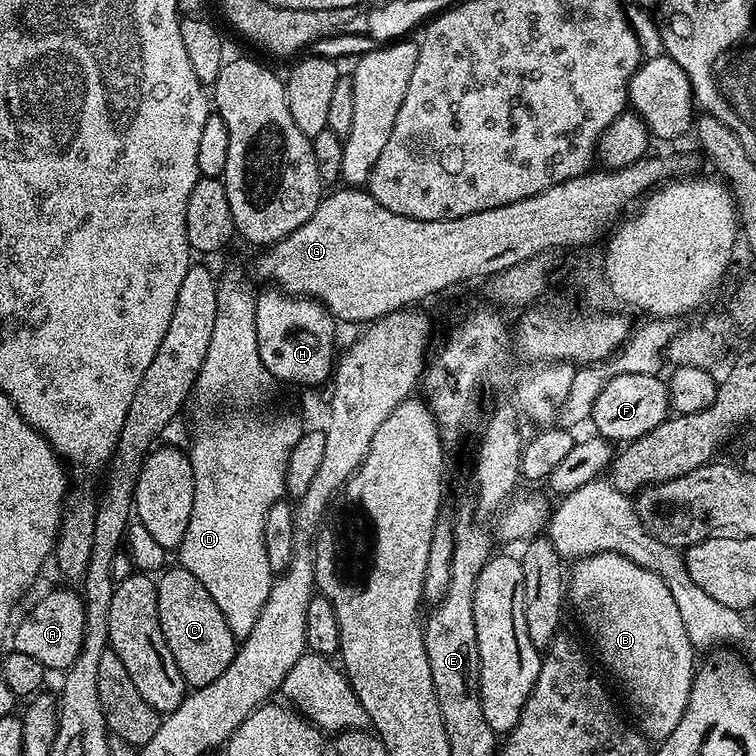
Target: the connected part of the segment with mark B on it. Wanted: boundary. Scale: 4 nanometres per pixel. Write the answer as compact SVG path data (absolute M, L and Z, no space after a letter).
M596 552L593 556L581 556L573 564L576 565L570 568L571 607L572 604L576 607L589 634L596 636L596 652L601 662L620 679L636 711L635 723L639 731L649 741L664 740L674 734L674 726L678 726L678 722L682 722L682 714L686 714L692 680L698 671L698 652L686 634L686 626L682 626L682 614L678 614L678 605L674 602L674 594L670 594L670 586L662 582L657 572L646 570L646 566L638 566L638 562L617 552Z

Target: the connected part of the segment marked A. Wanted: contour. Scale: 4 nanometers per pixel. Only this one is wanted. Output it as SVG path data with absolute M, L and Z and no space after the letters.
M64 588L48 592L29 610L28 617L18 624L10 636L11 647L15 651L38 658L45 670L66 670L74 658L78 658L84 637L84 597L79 591L67 592Z

